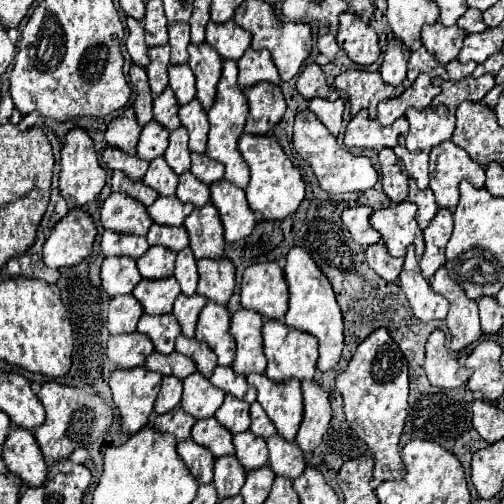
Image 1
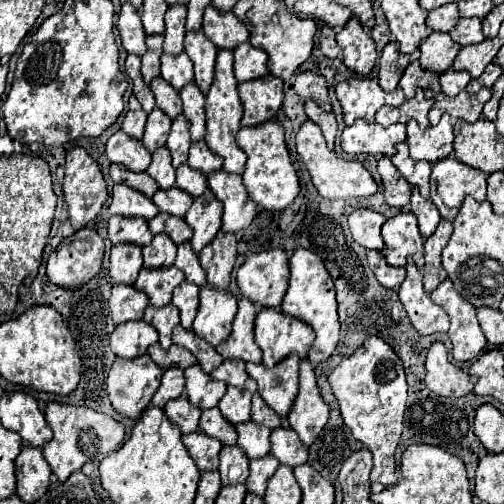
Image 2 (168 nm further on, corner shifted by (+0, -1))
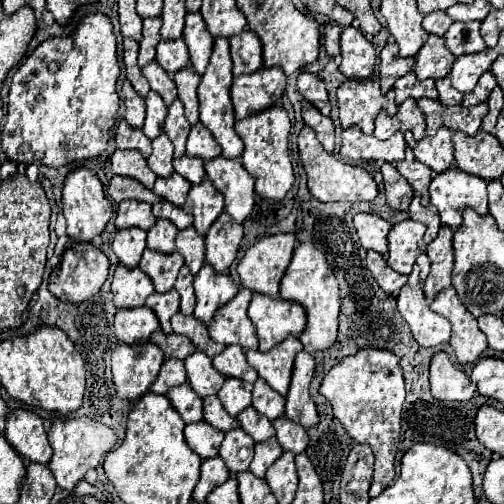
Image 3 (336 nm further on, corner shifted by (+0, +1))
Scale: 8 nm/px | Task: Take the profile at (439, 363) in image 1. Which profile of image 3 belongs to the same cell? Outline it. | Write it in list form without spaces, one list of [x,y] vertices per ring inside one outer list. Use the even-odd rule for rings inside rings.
[[[436,353],[430,363],[430,389],[436,399],[442,401],[470,401],[476,393],[476,385],[468,375],[452,365],[446,353]]]

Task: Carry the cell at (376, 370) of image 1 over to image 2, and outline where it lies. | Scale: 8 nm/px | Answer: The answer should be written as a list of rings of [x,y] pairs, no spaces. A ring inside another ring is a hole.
[[[372,335],[350,357],[342,359],[342,363],[328,375],[328,381],[332,385],[334,397],[338,399],[346,427],[352,431],[354,439],[364,443],[374,457],[370,481],[392,487],[398,481],[394,451],[402,435],[408,391],[406,373],[400,357],[380,335]]]

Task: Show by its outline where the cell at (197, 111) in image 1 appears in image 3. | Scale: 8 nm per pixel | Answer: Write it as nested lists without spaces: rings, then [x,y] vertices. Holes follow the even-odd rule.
[[[180,69],[174,73],[174,83],[178,87],[178,97],[184,103],[186,109],[186,119],[194,125],[198,123],[198,97],[196,97],[196,89],[200,83],[200,75],[192,69]]]

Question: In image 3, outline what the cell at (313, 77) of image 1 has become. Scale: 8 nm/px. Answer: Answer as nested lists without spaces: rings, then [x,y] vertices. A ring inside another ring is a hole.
[[[298,73],[298,91],[300,95],[310,101],[322,115],[330,115],[330,101],[324,87],[324,81],[314,73]]]

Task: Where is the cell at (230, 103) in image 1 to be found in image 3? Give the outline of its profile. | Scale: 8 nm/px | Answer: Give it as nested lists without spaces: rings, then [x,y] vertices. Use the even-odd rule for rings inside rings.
[[[226,37],[214,39],[214,51],[208,63],[206,73],[198,85],[198,99],[200,99],[200,121],[210,129],[218,145],[222,147],[222,155],[228,159],[238,159],[242,155],[242,139],[234,131],[234,109],[230,101],[230,85],[232,85],[232,59],[230,59],[230,45]]]

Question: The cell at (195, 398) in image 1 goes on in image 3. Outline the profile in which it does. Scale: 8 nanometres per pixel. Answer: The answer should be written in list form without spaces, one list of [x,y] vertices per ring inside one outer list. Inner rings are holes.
[[[194,351],[186,357],[184,363],[188,371],[188,383],[200,397],[216,395],[220,391],[224,375],[212,367],[212,359],[206,353]]]

